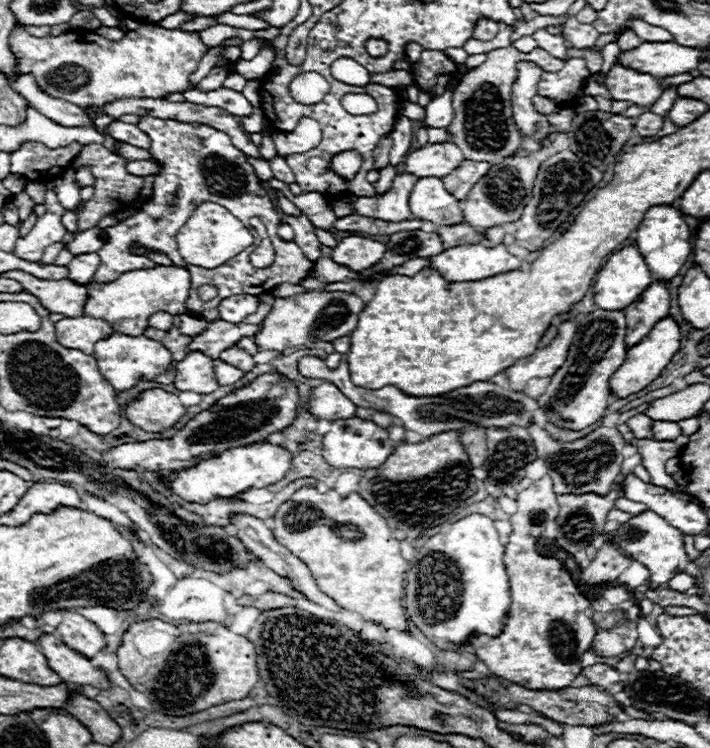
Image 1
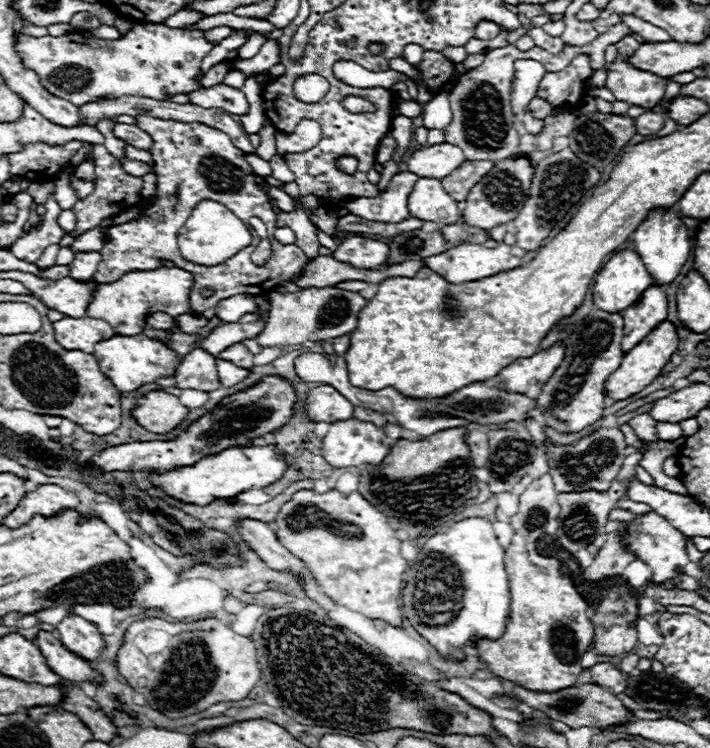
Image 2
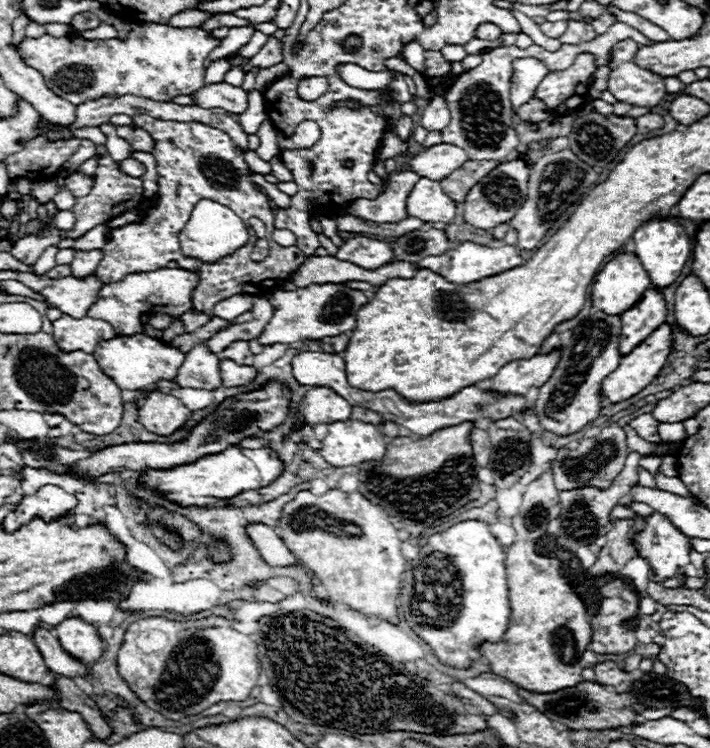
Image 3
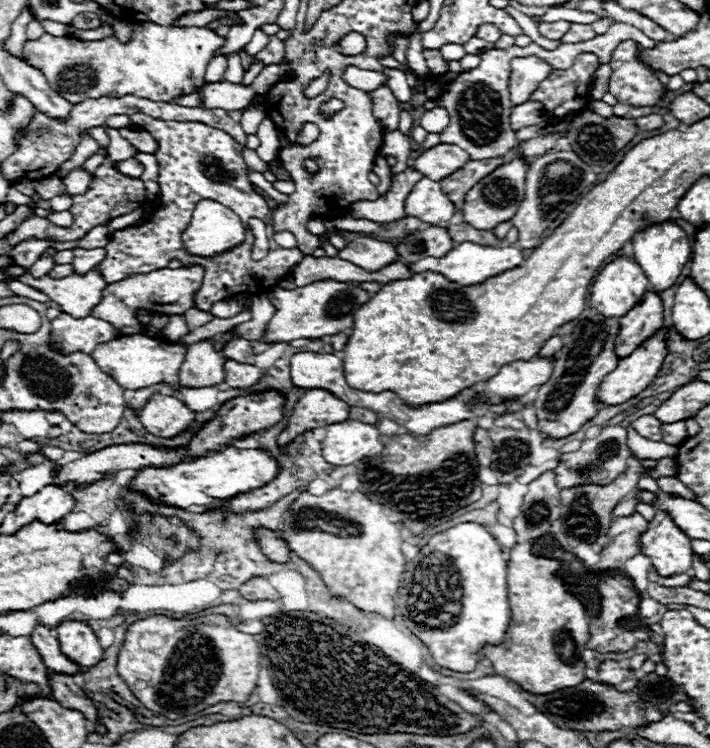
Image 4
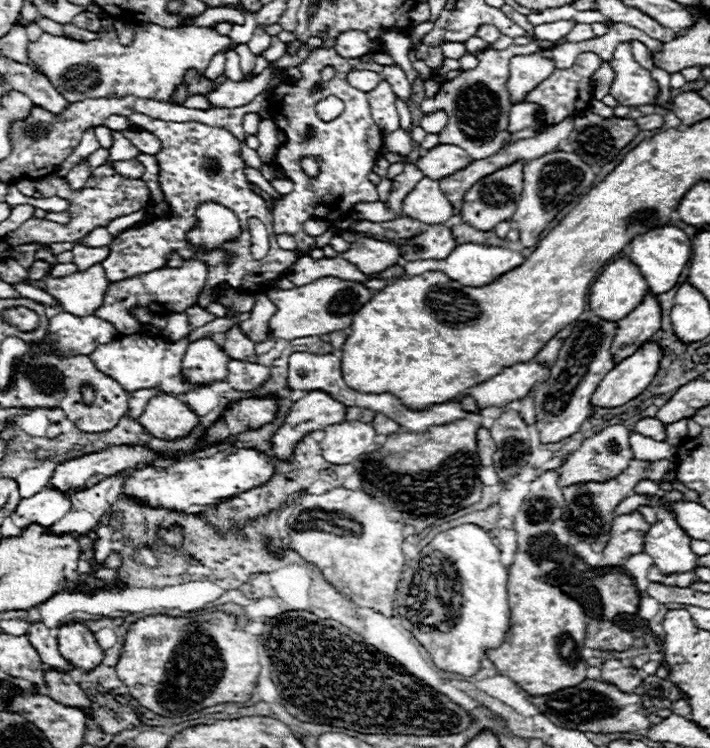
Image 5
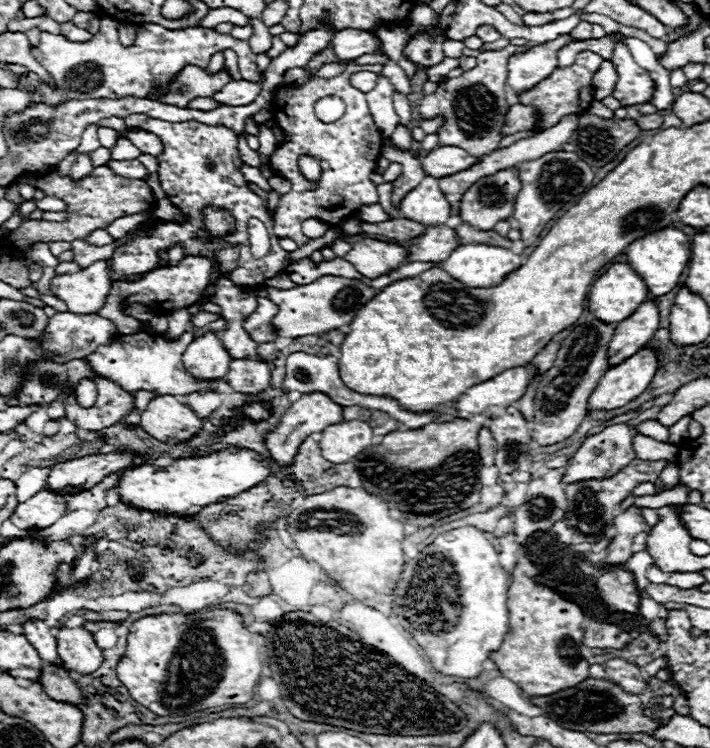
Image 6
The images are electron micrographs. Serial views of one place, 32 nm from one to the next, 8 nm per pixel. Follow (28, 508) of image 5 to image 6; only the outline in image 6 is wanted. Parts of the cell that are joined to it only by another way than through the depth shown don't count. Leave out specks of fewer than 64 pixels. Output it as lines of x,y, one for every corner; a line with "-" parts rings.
40,490
36,496
32,496
26,502
20,502
10,516
12,524
18,526
20,530
28,532
32,528
48,528
56,520
60,520
66,512
66,504
56,504
54,492

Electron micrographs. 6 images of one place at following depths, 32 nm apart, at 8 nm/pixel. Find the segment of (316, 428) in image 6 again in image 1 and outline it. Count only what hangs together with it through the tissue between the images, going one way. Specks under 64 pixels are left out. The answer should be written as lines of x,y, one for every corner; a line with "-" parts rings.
322,382
320,386
312,388
308,398
308,410
318,420
338,420
338,418
352,418
356,406
336,390
330,382

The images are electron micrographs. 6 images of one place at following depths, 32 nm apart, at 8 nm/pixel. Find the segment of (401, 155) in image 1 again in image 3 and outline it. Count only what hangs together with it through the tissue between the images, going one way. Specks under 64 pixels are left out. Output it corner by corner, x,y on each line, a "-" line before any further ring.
402,114
402,118
396,122
396,130
394,130
394,132
396,132
402,140
408,140
410,134
412,134
412,128
414,128
412,118
406,116
406,114

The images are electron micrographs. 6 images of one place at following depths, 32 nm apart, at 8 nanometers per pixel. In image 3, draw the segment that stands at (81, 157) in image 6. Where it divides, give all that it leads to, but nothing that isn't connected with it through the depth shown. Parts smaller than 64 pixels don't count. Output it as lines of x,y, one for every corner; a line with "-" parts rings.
72,172
72,174
66,176
66,188
74,196
84,196
92,188
92,178
86,176
86,174
82,174
82,172

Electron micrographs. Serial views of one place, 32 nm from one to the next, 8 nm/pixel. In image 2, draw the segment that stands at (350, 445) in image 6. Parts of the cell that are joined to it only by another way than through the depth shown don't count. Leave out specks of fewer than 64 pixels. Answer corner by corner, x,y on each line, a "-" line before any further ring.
356,418
338,420
330,424
328,434
322,440
322,456
334,468
348,468
360,464
380,464
390,450
390,438
382,432
382,428
372,422
362,422

